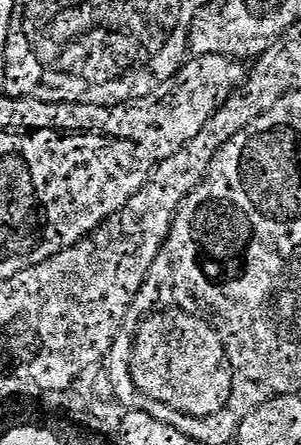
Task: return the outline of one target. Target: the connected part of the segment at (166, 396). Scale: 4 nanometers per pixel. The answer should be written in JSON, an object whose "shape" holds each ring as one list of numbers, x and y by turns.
{"shape":[[158,309,145,316,134,339,134,352,130,355,130,379,134,387,151,404,171,407,185,415,199,419,212,413,220,413,228,405,232,393,232,365,220,337,200,317,189,315,177,309]]}

